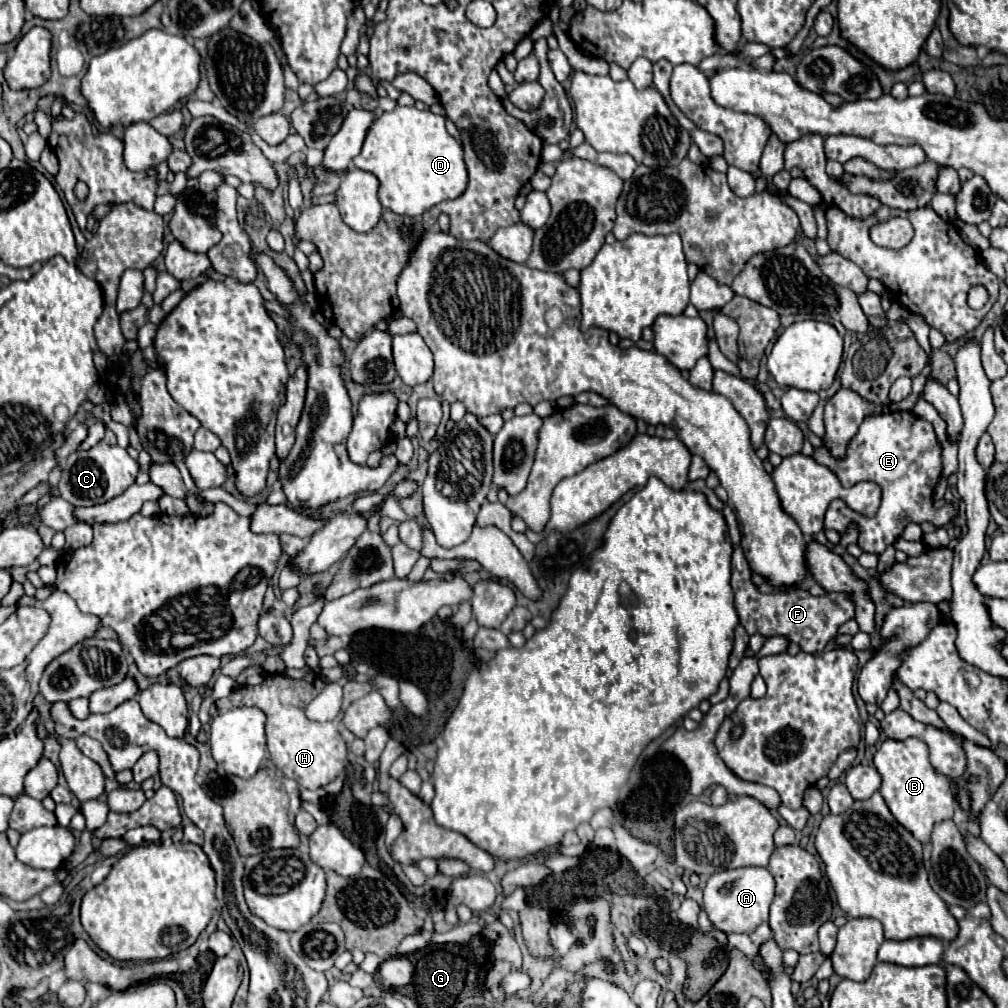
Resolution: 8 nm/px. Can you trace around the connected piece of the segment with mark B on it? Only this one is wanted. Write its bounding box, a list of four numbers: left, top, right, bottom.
[874,738,956,842]

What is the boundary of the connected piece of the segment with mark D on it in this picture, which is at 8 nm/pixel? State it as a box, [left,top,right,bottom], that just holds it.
[354,106,468,216]

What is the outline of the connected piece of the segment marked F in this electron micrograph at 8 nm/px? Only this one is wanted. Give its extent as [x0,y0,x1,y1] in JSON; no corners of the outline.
[732,546,856,654]

